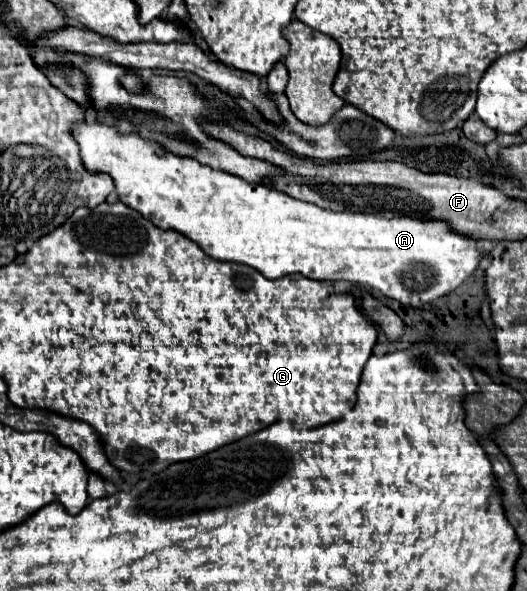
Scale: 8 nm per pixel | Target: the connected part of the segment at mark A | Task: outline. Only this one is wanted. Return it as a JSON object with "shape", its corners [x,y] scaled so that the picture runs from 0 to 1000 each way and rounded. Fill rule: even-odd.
{"shape":[[[154,210],[142,213],[157,277],[165,288],[211,294],[226,338],[268,359],[279,372],[309,389],[336,389],[374,409],[389,430],[423,443],[454,443],[480,450],[507,470],[545,464],[575,464],[613,477],[662,474],[719,491],[727,501],[757,508],[769,518],[803,518],[856,491],[898,464],[917,430],[879,399],[863,396],[844,376],[803,376],[784,369],[719,369],[689,359],[632,359],[598,345],[571,342],[503,311],[472,311],[454,298],[400,288],[366,267],[343,267],[306,254],[298,244],[271,237],[264,227],[230,227],[218,213]]]}

